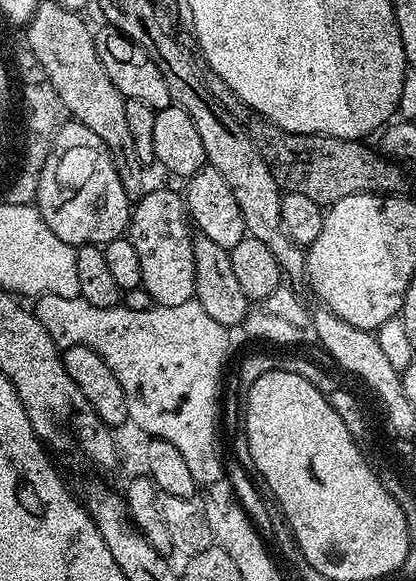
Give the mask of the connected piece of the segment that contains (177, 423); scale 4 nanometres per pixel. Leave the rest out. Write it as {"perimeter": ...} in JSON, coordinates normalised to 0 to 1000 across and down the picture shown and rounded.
{"perimeter":[[[103,508],[87,513],[84,537],[94,556],[103,556],[103,563],[113,563],[113,577],[123,577],[123,583],[137,592],[139,601],[154,604],[183,594],[197,594],[200,597],[219,597],[219,604],[240,611],[248,625],[257,625],[257,632],[267,632],[276,652],[286,652],[286,666],[296,666],[296,673],[305,680],[310,723],[334,728],[334,733],[344,735],[344,740],[358,745],[363,754],[413,762],[428,776],[440,776],[440,790],[450,797],[452,807],[459,809],[459,818],[469,818],[476,836],[493,838],[493,835],[517,833],[526,824],[534,826],[536,785],[531,787],[529,776],[522,775],[522,682],[531,676],[531,640],[538,639],[541,620],[550,614],[553,568],[543,561],[517,556],[517,549],[507,549],[507,542],[498,542],[498,535],[488,535],[488,528],[471,515],[450,522],[430,522],[430,528],[370,525],[365,532],[353,535],[315,535],[298,528],[248,534],[243,528],[224,528],[219,522],[192,509]]]}

